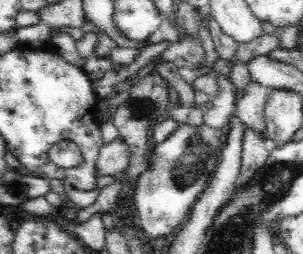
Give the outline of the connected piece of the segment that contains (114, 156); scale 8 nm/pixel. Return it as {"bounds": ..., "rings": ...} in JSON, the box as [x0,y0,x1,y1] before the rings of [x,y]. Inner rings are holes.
{"bounds":[95,138,131,176],"rings":[[[122,138],[104,144],[99,150],[95,166],[95,176],[122,174],[129,167],[131,150]]]}

